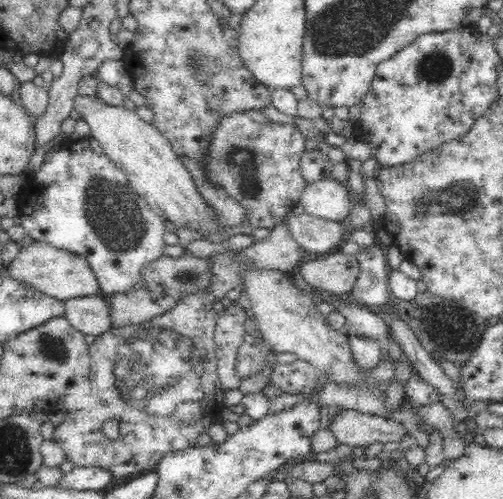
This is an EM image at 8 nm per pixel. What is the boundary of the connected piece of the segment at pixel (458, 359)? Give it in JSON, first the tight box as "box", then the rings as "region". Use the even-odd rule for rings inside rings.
{"box":[388,291,485,368],"region":[[[427,291],[424,294],[420,292],[412,301],[391,297],[388,302],[396,307],[399,318],[407,323],[432,359],[448,360],[460,368],[472,357],[481,342],[485,322],[456,302],[444,300]]]}

